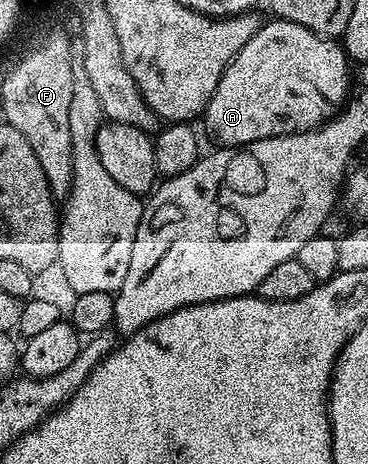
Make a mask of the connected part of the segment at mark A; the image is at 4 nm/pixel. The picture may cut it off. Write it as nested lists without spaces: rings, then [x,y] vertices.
[[[273,18],[242,45],[210,97],[202,122],[225,147],[241,147],[266,137],[297,135],[331,119],[349,98],[350,60],[335,38],[315,35],[297,23]]]

